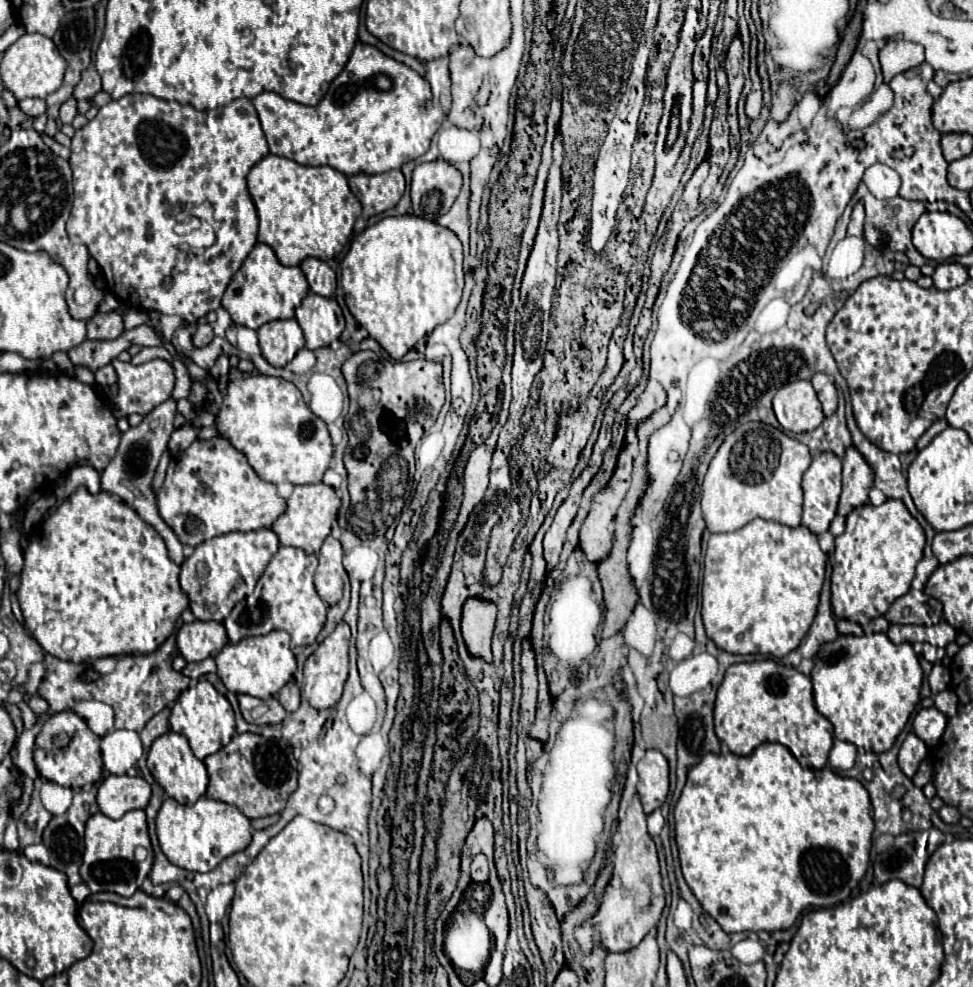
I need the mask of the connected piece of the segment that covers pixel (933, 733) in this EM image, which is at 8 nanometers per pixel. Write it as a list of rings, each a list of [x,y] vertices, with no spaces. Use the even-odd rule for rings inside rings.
[[[934,706],[922,708],[914,718],[914,732],[918,738],[922,738],[932,748],[942,738],[946,722],[948,722],[948,718],[940,710],[936,710]]]

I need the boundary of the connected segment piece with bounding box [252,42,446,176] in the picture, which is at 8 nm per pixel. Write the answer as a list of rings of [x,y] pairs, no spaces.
[[[362,42],[354,46],[352,56],[344,66],[342,74],[330,84],[328,94],[316,108],[286,100],[276,92],[262,92],[252,102],[258,110],[262,130],[270,146],[270,154],[292,158],[298,164],[306,166],[332,166],[334,170],[346,176],[354,176],[358,172],[388,172],[400,168],[410,160],[420,158],[430,148],[432,136],[446,118],[440,108],[440,102],[432,96],[430,84],[420,74],[416,74],[406,64],[384,56],[378,48]]]

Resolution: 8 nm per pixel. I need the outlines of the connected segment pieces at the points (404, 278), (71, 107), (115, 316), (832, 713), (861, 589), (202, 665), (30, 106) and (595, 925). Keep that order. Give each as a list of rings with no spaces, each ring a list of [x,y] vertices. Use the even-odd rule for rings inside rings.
[[[414,214],[384,218],[366,228],[352,240],[340,268],[340,284],[348,310],[394,360],[400,360],[408,350],[416,346],[420,338],[430,334],[436,326],[444,324],[454,314],[462,298],[462,242],[448,228],[442,228],[436,222]]]
[[[70,98],[70,100],[64,102],[62,108],[60,108],[60,120],[62,120],[64,124],[72,124],[74,116],[76,116],[76,100]]]
[[[120,310],[100,312],[88,322],[88,338],[90,340],[114,340],[122,334],[124,322]]]
[[[884,632],[862,636],[840,634],[836,640],[824,642],[814,656],[814,672],[810,678],[814,684],[816,708],[832,722],[834,736],[870,752],[886,752],[892,748],[896,736],[902,732],[912,710],[916,708],[922,688],[922,668],[916,652],[912,650],[912,644],[894,644]]]
[[[886,500],[880,506],[862,504],[854,508],[846,516],[846,528],[834,540],[834,560],[832,560],[832,608],[836,618],[848,618],[864,624],[866,620],[884,616],[890,604],[904,596],[910,590],[910,582],[914,578],[914,568],[922,558],[924,550],[924,530],[914,516],[910,516],[908,508],[902,500]]]
[[[206,658],[206,660],[202,660],[202,662],[192,662],[192,664],[188,664],[188,666],[182,670],[182,674],[188,676],[188,678],[200,678],[200,676],[206,676],[206,674],[210,674],[210,672],[216,672],[216,662],[214,662],[214,658]]]
[[[24,98],[24,100],[18,102],[18,108],[20,108],[24,114],[32,116],[32,118],[36,118],[36,116],[40,116],[40,114],[46,112],[46,104],[44,104],[42,98]]]
[[[638,796],[626,810],[626,816],[618,824],[620,844],[614,848],[614,872],[600,898],[596,914],[576,926],[574,936],[582,954],[590,954],[598,944],[606,952],[630,952],[646,934],[656,930],[656,924],[666,906],[666,894],[662,890],[662,876],[654,840],[646,830],[646,814],[642,812]]]

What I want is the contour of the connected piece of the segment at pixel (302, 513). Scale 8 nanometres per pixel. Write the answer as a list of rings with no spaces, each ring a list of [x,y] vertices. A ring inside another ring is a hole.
[[[322,482],[296,486],[286,506],[288,506],[286,512],[272,524],[272,532],[276,532],[280,544],[302,548],[306,554],[318,554],[324,538],[330,534],[330,526],[336,520],[338,508],[340,508],[340,498],[336,496],[334,488]]]

